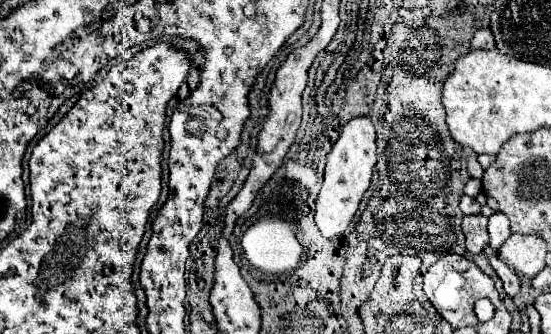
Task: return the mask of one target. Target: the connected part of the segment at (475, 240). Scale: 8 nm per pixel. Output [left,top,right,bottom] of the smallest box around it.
[463,215,489,253]

